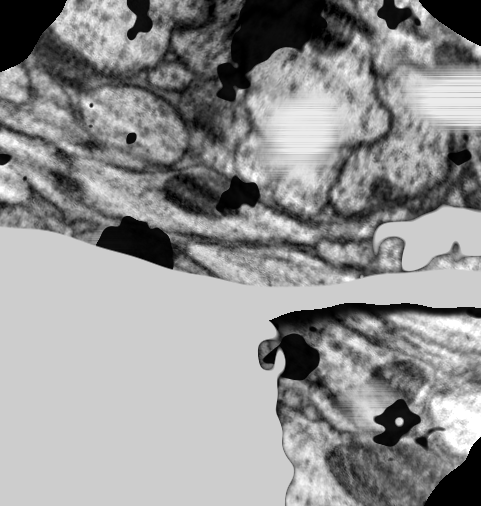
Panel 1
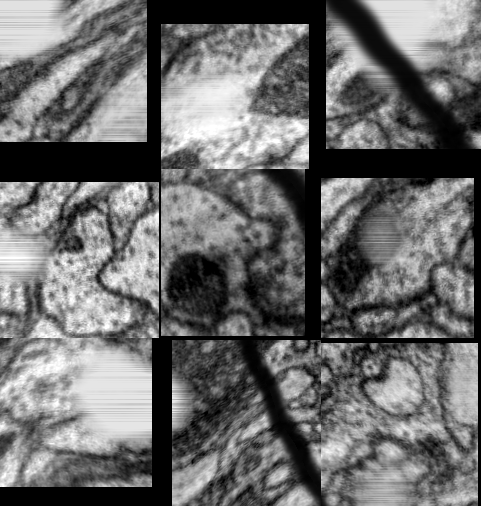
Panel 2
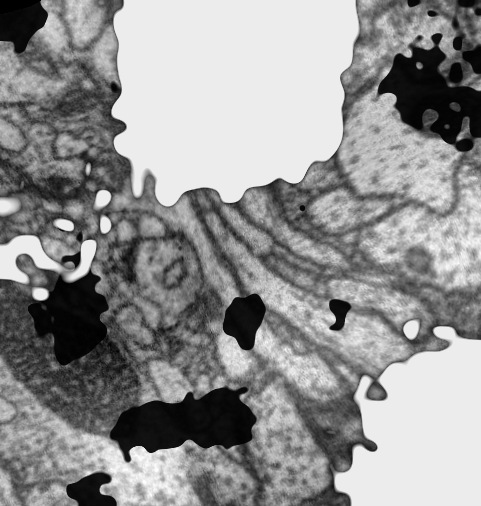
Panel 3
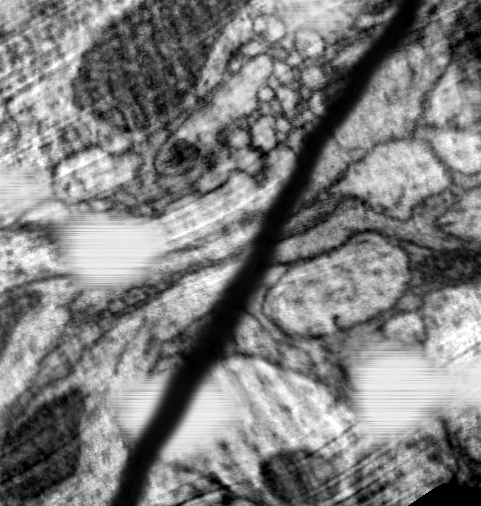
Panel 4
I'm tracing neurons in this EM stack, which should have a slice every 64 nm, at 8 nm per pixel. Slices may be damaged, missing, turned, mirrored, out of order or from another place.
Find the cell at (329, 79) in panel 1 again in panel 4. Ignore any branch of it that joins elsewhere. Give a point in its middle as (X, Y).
(280, 441)

